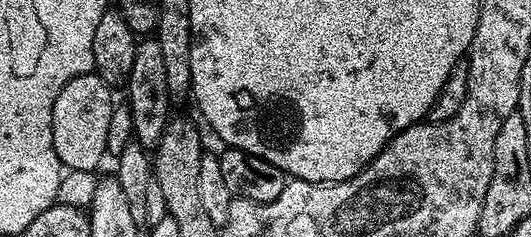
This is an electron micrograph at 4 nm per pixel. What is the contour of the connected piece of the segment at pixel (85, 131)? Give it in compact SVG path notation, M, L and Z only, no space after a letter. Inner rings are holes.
M90 72L70 79L57 94L57 99L53 104L51 133L53 134L53 148L64 169L96 171L101 160L106 157L106 135L115 105L115 98L111 92L111 86L105 83L98 73Z

